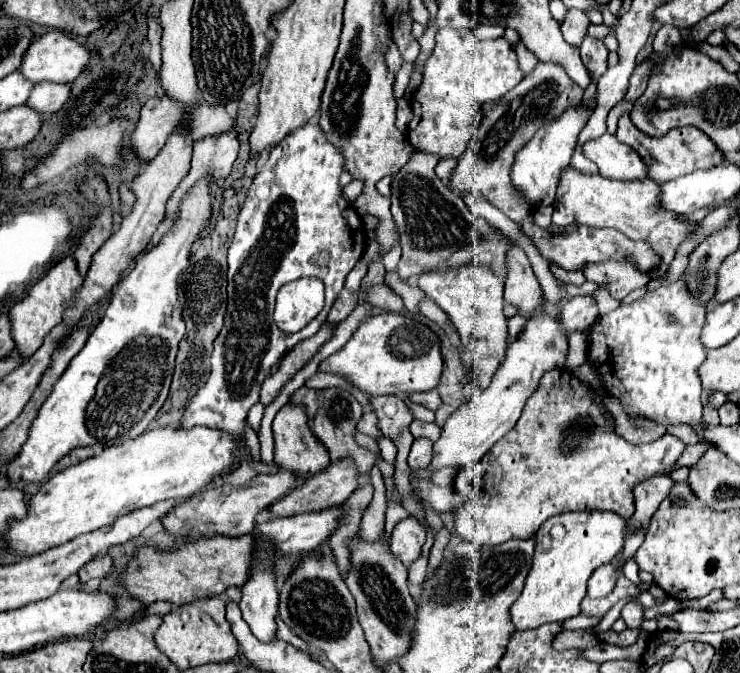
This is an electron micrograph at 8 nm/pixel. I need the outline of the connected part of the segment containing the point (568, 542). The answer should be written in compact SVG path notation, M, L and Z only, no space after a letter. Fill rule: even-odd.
M586 511L586 513L562 513L556 515L548 521L544 521L544 525L540 525L540 529L536 531L536 549L534 549L534 565L526 577L526 585L518 597L518 601L510 607L510 617L512 623L516 627L516 631L526 631L526 629L536 629L544 623L552 623L552 621L566 621L570 617L576 617L580 613L580 601L586 595L586 581L590 579L590 575L594 573L596 567L610 563L616 553L622 549L624 543L624 527L626 527L626 519L618 517L616 513L610 511ZM556 525L564 527L564 537L554 537L552 529Z

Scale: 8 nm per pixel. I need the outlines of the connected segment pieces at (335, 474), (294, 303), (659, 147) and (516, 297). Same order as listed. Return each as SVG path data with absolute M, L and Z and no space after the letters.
M350 459L330 463L330 467L324 473L318 473L316 477L306 479L294 491L284 495L280 501L272 503L268 507L268 511L274 515L280 515L280 517L284 517L284 515L292 517L292 515L300 515L300 513L312 513L312 511L322 511L322 509L334 507L334 505L342 505L358 489L358 485L360 485L358 479L360 479L360 475L356 473L356 465Z
M302 277L278 289L274 319L280 331L296 333L322 310L325 302L324 284L314 277Z
M622 115L618 121L616 137L618 137L618 141L622 141L630 147L634 145L634 149L640 153L640 157L648 165L648 179L652 179L656 183L666 183L676 177L688 175L690 171L710 169L710 167L716 167L722 163L722 153L718 151L718 147L710 141L710 137L706 133L702 133L696 127L676 127L676 129L670 129L664 137L654 138L634 127L628 115Z
M520 247L508 251L508 277L504 287L504 301L518 309L518 315L528 317L536 305L544 305L542 287L532 273L530 261Z

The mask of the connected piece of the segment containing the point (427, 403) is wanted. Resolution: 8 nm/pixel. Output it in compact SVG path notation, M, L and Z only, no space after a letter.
M436 389L424 391L424 393L410 393L408 399L410 399L412 403L424 405L424 407L428 407L428 409L432 409L432 411L436 411L436 409L440 407L440 403L442 403L442 399L440 399L440 395L438 395Z

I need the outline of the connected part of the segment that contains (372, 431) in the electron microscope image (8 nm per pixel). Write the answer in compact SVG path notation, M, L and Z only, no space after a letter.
M365 411L362 419L358 422L357 430L372 437L376 442L379 438L383 437L377 428L378 419L373 411Z

